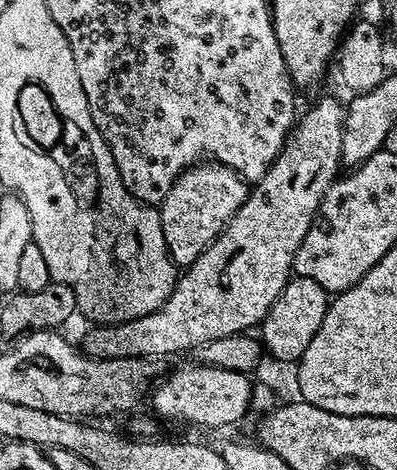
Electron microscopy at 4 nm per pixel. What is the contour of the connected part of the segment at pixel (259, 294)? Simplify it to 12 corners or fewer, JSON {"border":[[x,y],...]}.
{"border":[[345,108],[295,122],[158,311],[93,328],[97,361],[255,330],[341,172]]}

